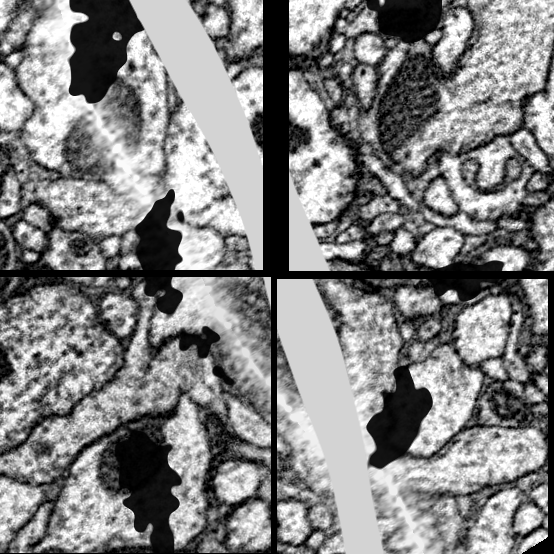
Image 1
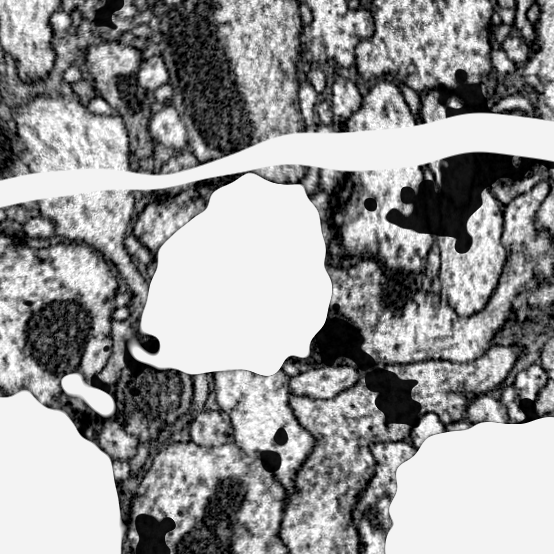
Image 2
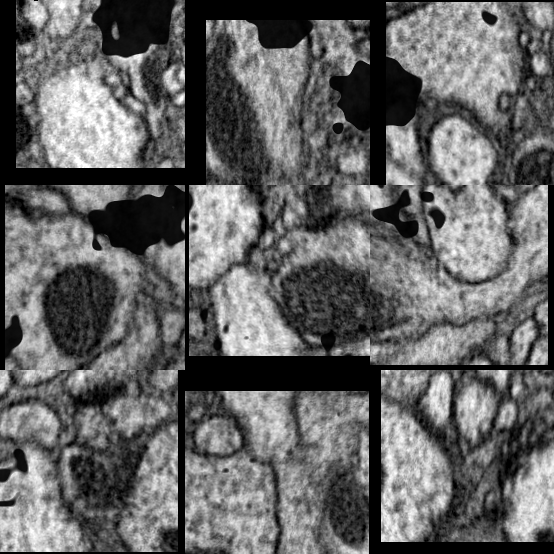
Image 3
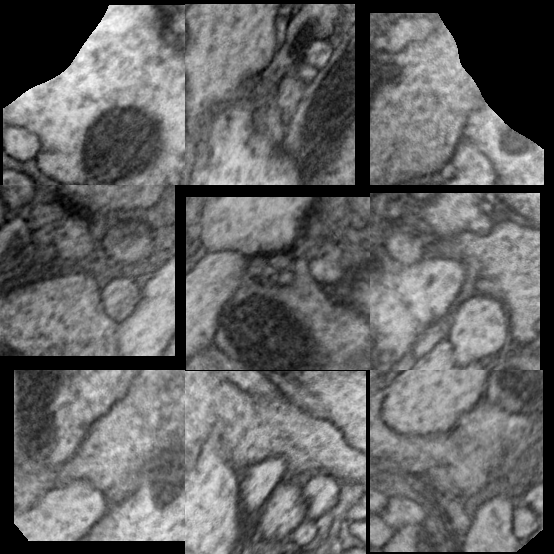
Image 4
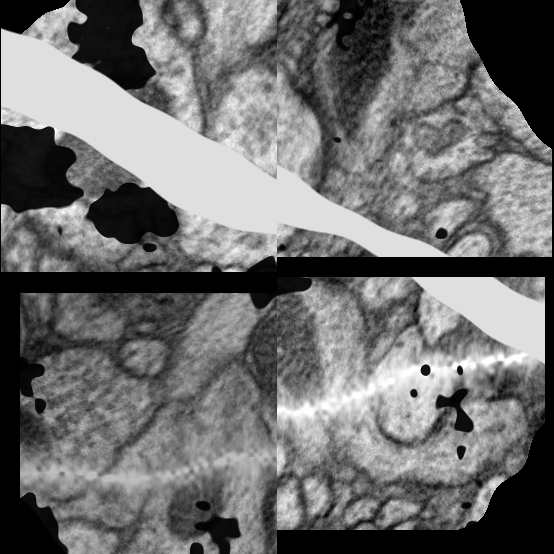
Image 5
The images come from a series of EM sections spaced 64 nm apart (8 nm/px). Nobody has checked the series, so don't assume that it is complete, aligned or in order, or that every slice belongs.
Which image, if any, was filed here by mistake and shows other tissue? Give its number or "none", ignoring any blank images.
none

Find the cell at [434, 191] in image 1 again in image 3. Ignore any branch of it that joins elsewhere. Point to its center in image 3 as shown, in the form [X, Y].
[318, 141]

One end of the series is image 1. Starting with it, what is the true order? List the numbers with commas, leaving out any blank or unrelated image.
1, 5, 3, 4, 2

